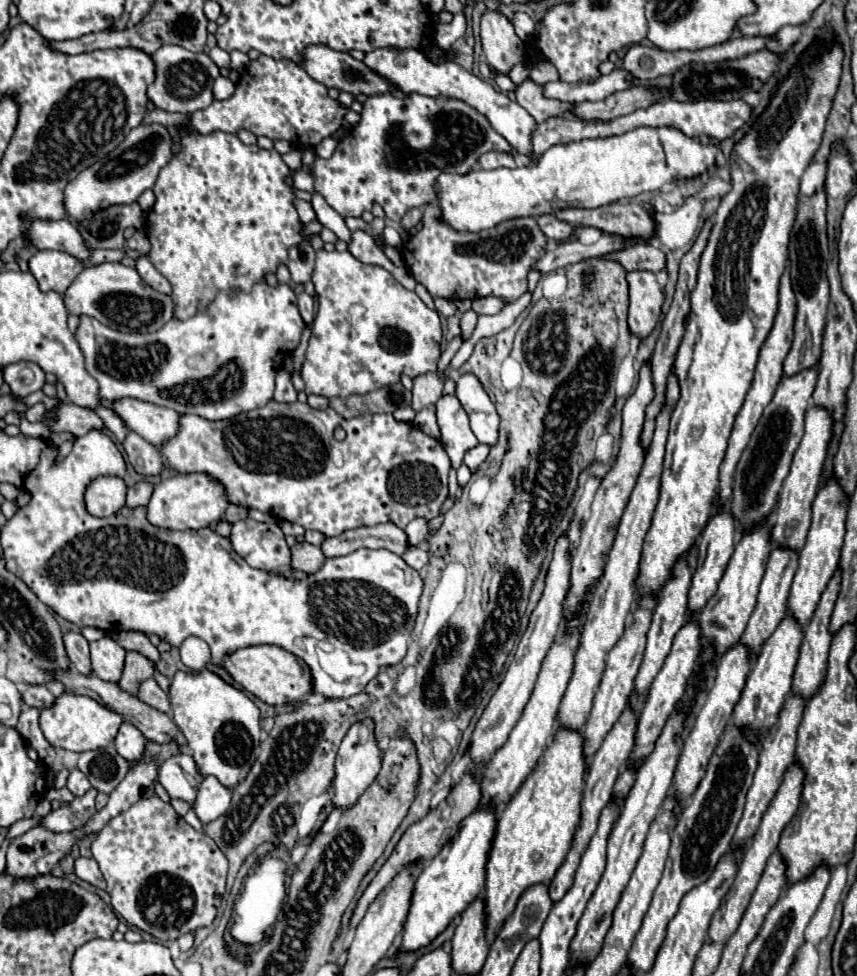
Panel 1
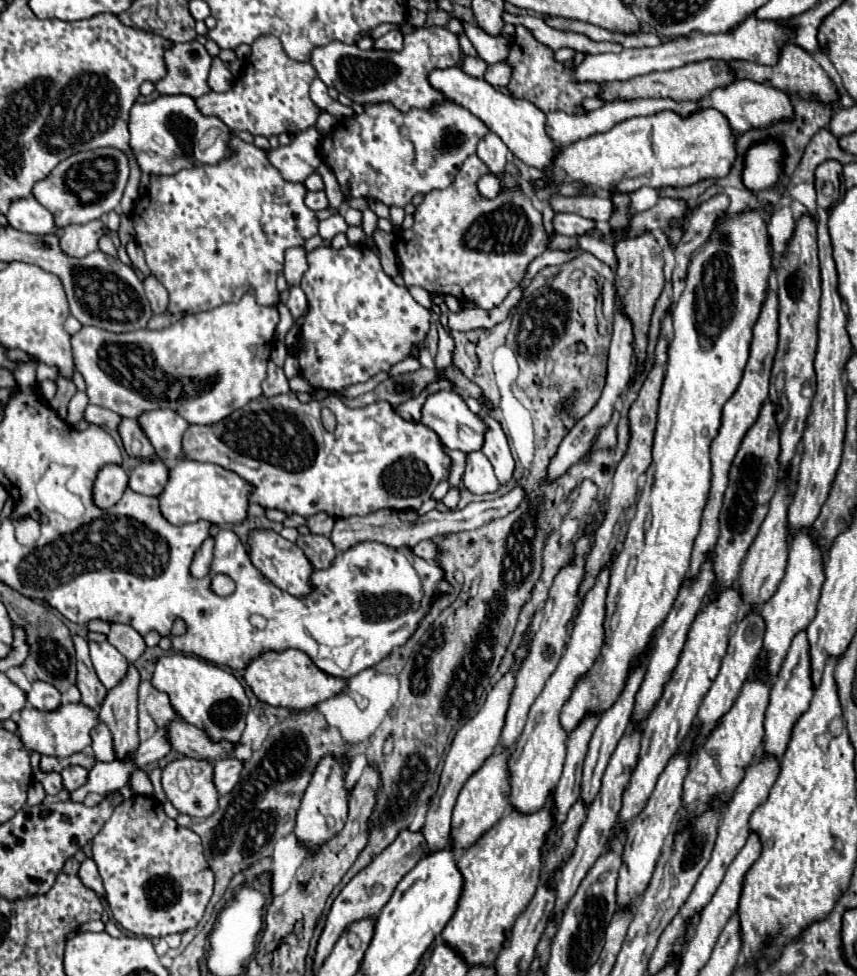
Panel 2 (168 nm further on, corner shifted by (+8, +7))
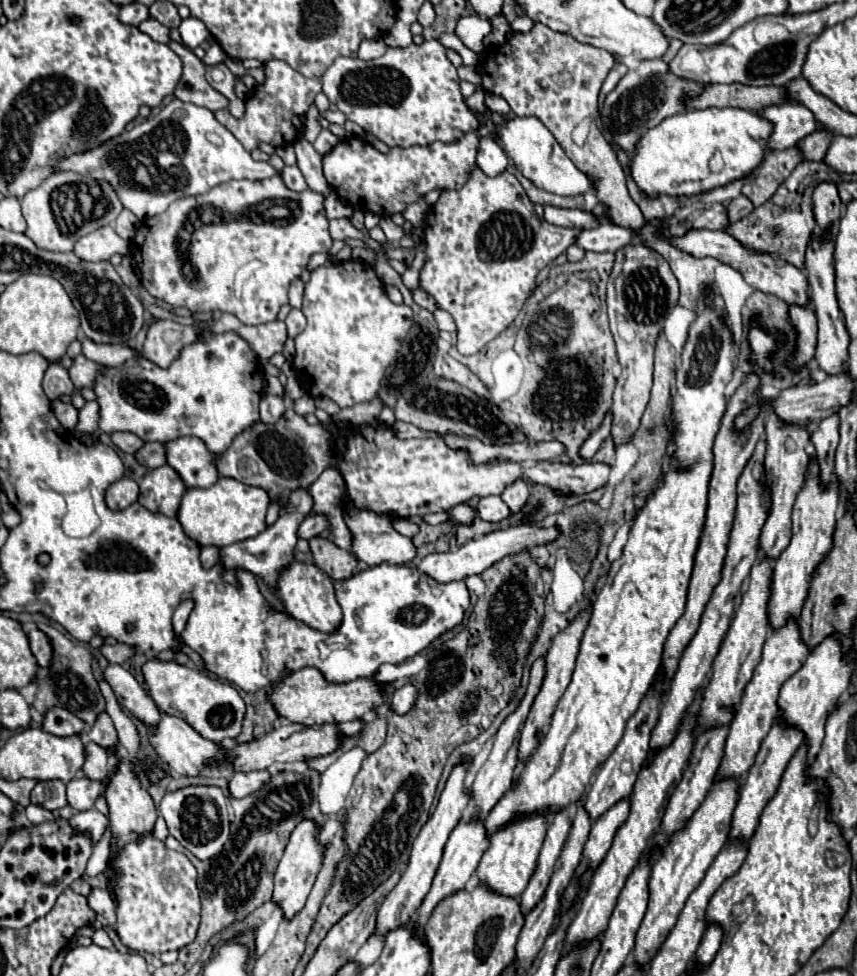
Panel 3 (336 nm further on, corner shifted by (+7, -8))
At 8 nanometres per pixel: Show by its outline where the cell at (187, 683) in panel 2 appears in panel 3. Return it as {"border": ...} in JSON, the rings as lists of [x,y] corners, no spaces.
{"border":[[[160,660],[146,662],[142,666],[142,672],[152,700],[162,712],[182,718],[200,736],[216,744],[220,744],[226,738],[238,738],[246,714],[246,704],[240,698],[238,690],[232,688],[228,682],[210,678],[200,670],[192,670],[176,662],[160,662]]]}

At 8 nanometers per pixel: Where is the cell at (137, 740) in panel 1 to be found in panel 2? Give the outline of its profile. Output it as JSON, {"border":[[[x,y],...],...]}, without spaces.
{"border":[[[97,725],[91,733],[91,749],[97,761],[113,761],[113,737],[109,733],[109,729],[105,729],[105,725]]]}

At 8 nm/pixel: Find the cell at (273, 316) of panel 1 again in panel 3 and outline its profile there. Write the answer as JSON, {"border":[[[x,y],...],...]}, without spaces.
{"border":[[[236,332],[212,334],[208,338],[200,338],[188,346],[184,346],[168,368],[158,368],[152,360],[144,356],[134,356],[126,360],[120,368],[102,366],[100,374],[94,380],[92,390],[96,392],[96,400],[100,404],[100,420],[98,430],[90,434],[92,440],[98,440],[100,434],[110,434],[116,430],[126,430],[136,434],[140,440],[150,442],[168,442],[178,436],[196,436],[200,438],[212,454],[222,454],[228,450],[234,436],[250,428],[258,422],[258,402],[264,394],[264,378],[262,378],[260,358],[250,348],[250,344]]]}

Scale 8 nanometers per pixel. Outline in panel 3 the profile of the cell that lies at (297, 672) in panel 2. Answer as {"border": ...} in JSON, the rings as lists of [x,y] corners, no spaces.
{"border":[[[300,668],[288,676],[284,676],[278,684],[268,694],[270,704],[274,710],[290,720],[290,722],[300,722],[300,724],[338,724],[346,720],[358,720],[364,716],[368,710],[380,708],[382,704],[390,704],[398,714],[406,714],[416,698],[416,688],[414,684],[406,684],[398,688],[394,694],[382,692],[374,680],[362,678],[354,682],[344,682],[344,684],[330,684],[324,680],[324,676],[316,668]]]}

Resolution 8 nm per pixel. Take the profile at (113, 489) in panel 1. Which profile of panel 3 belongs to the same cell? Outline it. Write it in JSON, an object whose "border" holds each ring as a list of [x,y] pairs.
{"border":[[[120,478],[106,490],[106,506],[110,510],[124,510],[138,498],[138,484],[130,478]]]}

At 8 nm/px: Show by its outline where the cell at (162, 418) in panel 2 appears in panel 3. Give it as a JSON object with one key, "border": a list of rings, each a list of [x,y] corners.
{"border":[[[194,436],[166,442],[166,464],[172,466],[186,486],[208,488],[218,480],[214,458],[206,444]]]}

